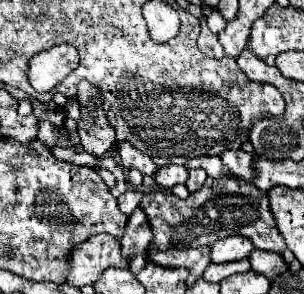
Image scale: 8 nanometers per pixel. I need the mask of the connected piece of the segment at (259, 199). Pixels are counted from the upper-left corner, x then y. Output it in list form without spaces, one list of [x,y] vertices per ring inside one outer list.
[[[208,177],[204,187],[190,193],[188,199],[178,199],[170,191],[146,191],[140,207],[148,215],[154,231],[154,245],[158,249],[170,249],[170,245],[176,245],[178,249],[204,247],[212,245],[216,239],[242,235],[250,239],[256,249],[276,253],[286,251],[286,243],[276,229],[276,221],[268,205],[268,195],[242,179],[230,177],[216,181]]]

